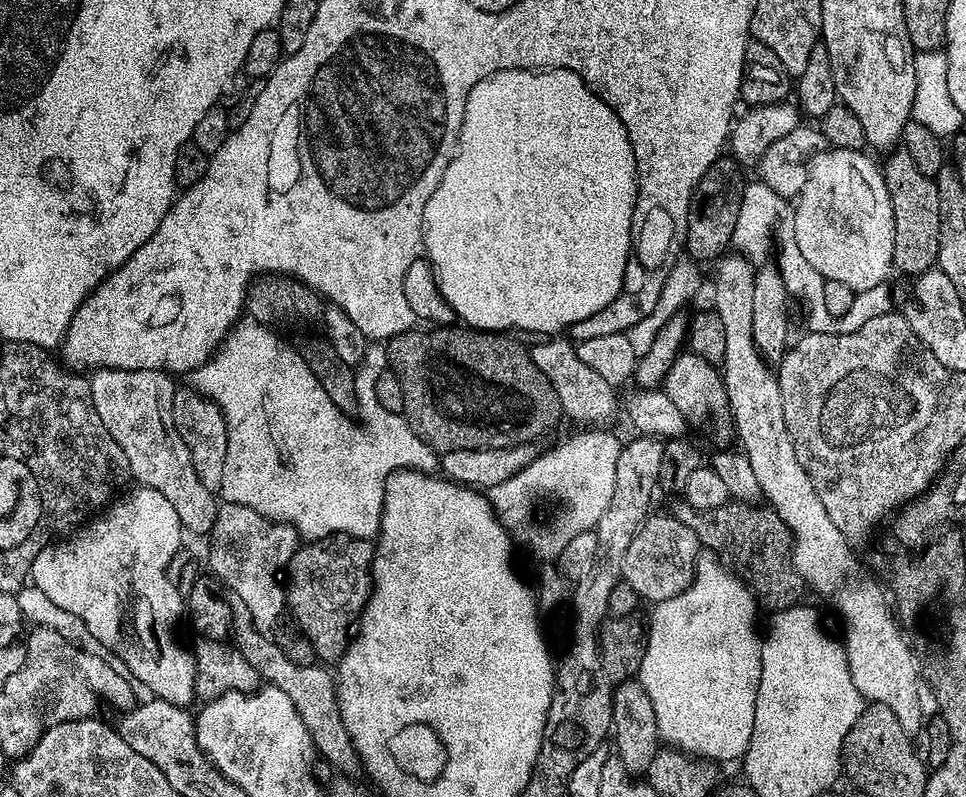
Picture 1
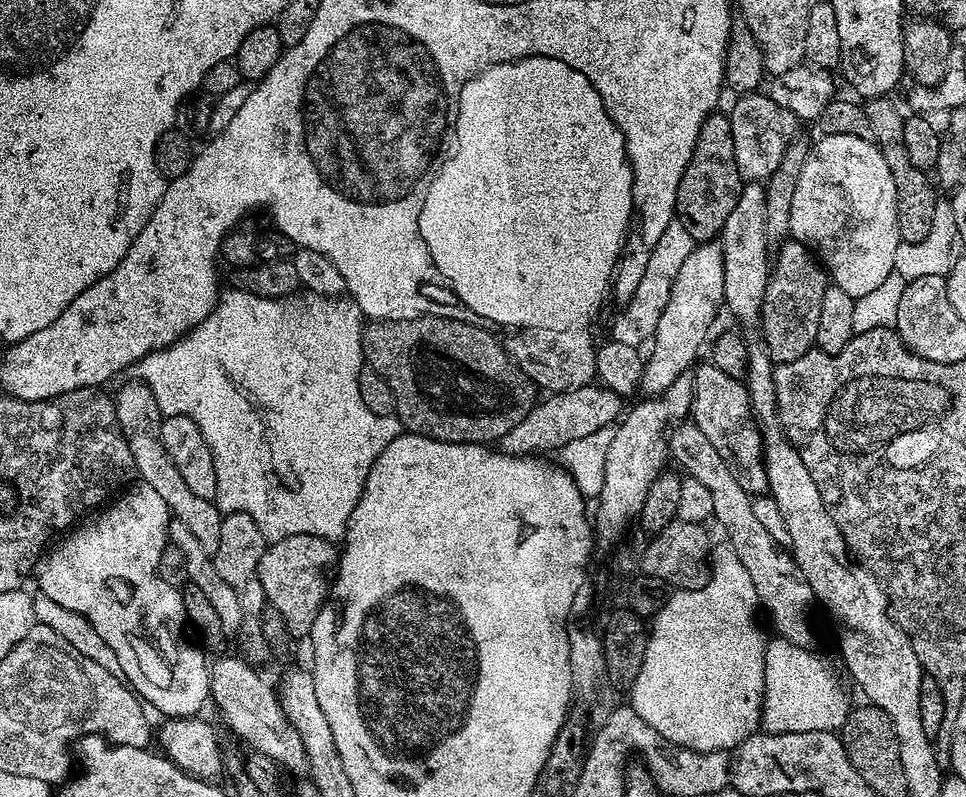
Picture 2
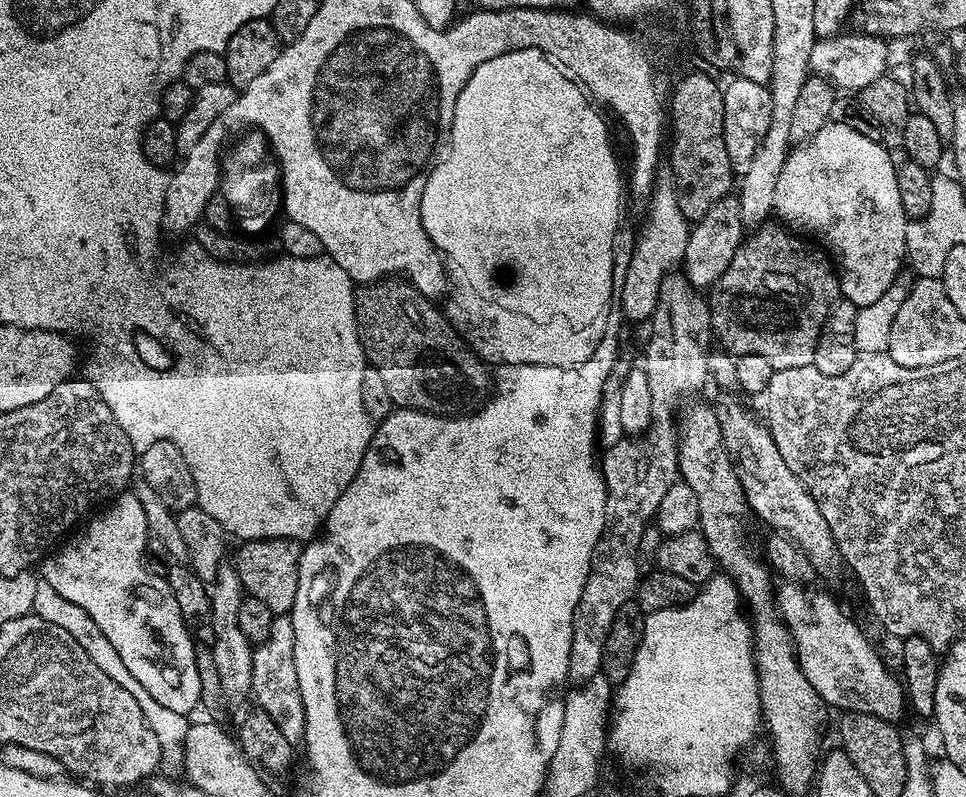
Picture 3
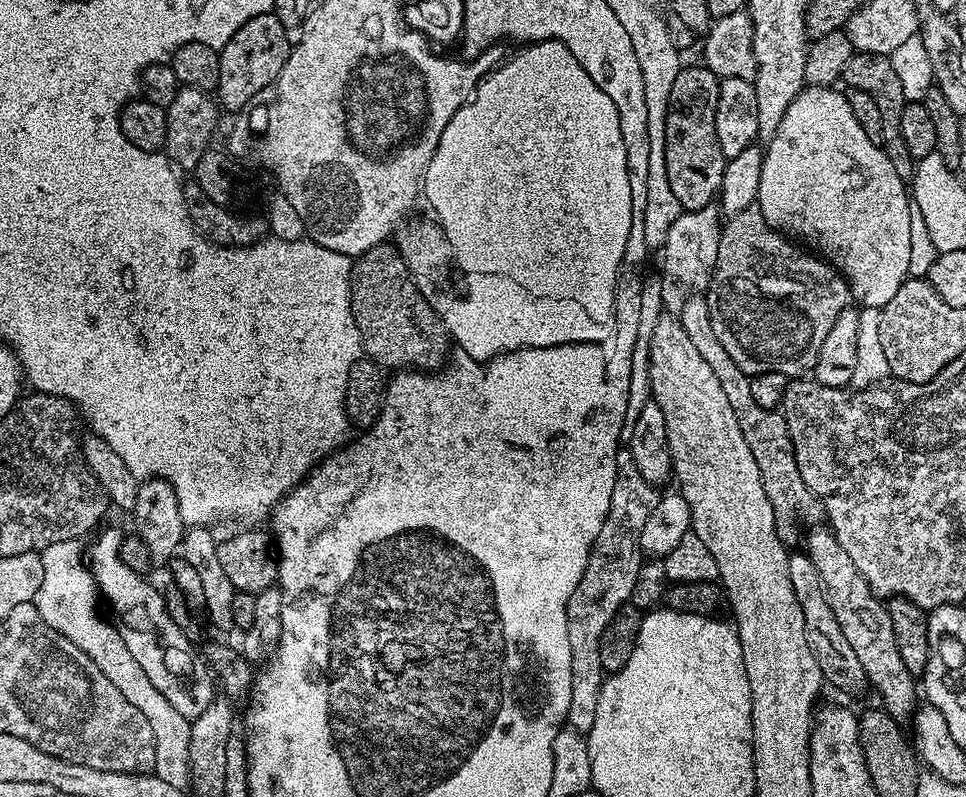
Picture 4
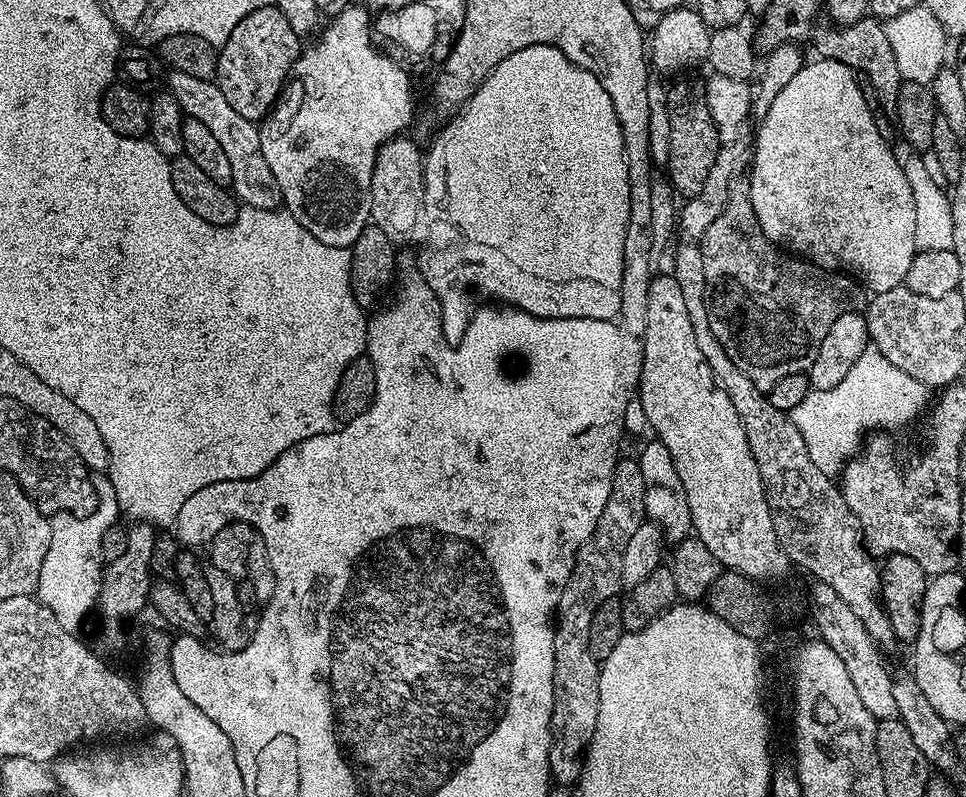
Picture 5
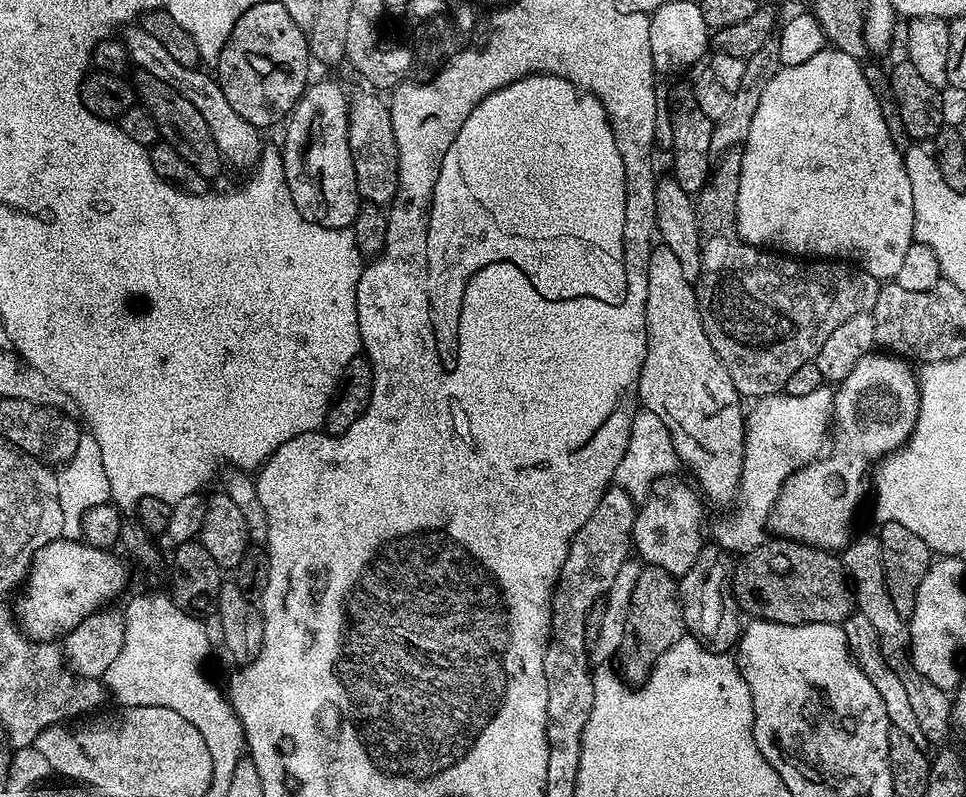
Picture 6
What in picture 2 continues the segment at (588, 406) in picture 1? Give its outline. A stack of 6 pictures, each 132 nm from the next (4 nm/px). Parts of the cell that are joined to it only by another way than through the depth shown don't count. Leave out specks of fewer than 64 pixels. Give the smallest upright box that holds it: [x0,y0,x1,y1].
[506,326,597,394]

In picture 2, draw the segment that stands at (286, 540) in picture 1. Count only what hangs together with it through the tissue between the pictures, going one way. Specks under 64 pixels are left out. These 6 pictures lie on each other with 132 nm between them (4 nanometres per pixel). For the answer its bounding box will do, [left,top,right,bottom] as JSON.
[212,512,266,630]

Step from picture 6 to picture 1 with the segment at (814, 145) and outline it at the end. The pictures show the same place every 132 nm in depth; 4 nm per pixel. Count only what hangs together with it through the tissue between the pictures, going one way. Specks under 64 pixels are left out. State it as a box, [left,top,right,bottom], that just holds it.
[790,147,894,293]

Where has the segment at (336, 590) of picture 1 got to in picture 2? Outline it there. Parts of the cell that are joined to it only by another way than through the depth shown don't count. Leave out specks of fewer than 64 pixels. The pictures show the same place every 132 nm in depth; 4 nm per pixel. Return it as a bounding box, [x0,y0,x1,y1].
[258,534,338,638]

